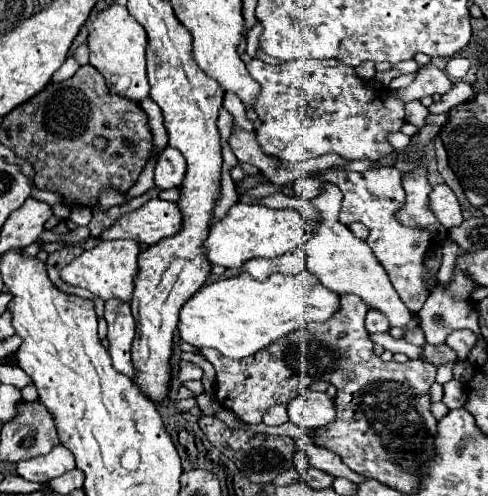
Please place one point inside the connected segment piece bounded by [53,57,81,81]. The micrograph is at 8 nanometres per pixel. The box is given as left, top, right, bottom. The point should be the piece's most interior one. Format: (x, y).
(70, 66)

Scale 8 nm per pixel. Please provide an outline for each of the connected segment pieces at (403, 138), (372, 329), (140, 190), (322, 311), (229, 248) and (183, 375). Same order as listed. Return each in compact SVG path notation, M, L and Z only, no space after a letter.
M400 131L389 135L387 139L389 139L389 143L393 145L393 148L397 152L404 150L411 143L411 138Z
M367 311L367 319L365 319L365 329L373 335L373 333L387 333L389 331L389 323L387 317L379 311Z
M157 153L157 155L151 155L151 159L147 161L147 165L145 165L145 169L143 169L137 183L135 183L135 187L125 193L127 199L133 199L133 197L137 197L137 195L143 195L147 189L154 187L154 171L157 157L159 157L159 153Z
M309 271L297 273L297 275L283 275L283 273L273 273L267 277L267 281L257 281L251 279L247 273L241 273L231 279L221 279L211 285L205 285L199 289L181 309L179 315L179 335L183 341L187 341L193 347L213 347L221 351L225 357L231 359L243 359L259 349L275 343L277 339L289 335L291 331L297 331L299 327L307 325L309 321L313 323L325 323L329 321L337 311L341 309L341 299L337 293L325 289Z
M237 201L227 217L223 221L219 221L211 231L209 237L205 239L205 255L209 259L209 263L213 265L223 265L223 267L241 267L245 261L249 259L275 259L287 251L295 251L297 245L303 241L303 225L297 225L295 221L299 221L295 215L283 215L283 213L297 213L293 209L269 209L265 205L249 205L249 203L241 203Z
M179 361L179 381L181 381L181 383L193 381L193 379L201 379L201 377L203 377L203 369L199 369L199 367L193 365L193 363Z

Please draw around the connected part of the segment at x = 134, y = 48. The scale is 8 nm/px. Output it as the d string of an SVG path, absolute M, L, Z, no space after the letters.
M111 5L107 7L103 13L97 15L97 21L89 23L89 63L97 67L97 71L105 77L105 83L109 87L111 93L133 101L133 103L141 103L143 99L149 97L149 81L147 81L147 59L145 59L145 51L147 51L147 35L145 29L139 21L135 21L129 13L127 7L121 5Z

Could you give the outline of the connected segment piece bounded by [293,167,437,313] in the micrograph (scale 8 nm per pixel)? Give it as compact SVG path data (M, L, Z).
M381 167L381 169L371 169L365 173L351 173L351 171L341 171L341 169L327 169L323 171L321 177L301 177L295 181L293 189L299 197L303 199L313 199L319 193L319 187L323 181L335 183L341 193L343 193L343 207L339 213L339 219L343 225L351 225L355 221L363 223L369 229L367 245L375 253L377 261L383 265L387 271L391 285L403 299L403 303L409 307L411 313L417 313L427 295L429 287L437 281L435 277L429 275L425 259L431 249L431 239L433 235L427 229L419 227L409 227L403 225L397 219L397 211L403 209L405 205L405 191L401 187L401 173L395 167Z

